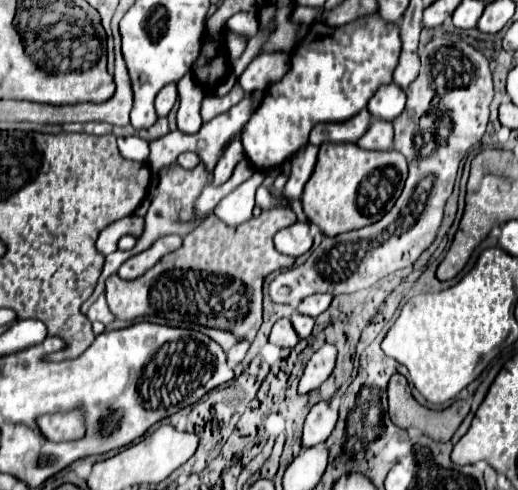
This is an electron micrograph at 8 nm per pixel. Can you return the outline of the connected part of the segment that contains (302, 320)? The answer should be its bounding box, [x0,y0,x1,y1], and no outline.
[290,313,314,339]

